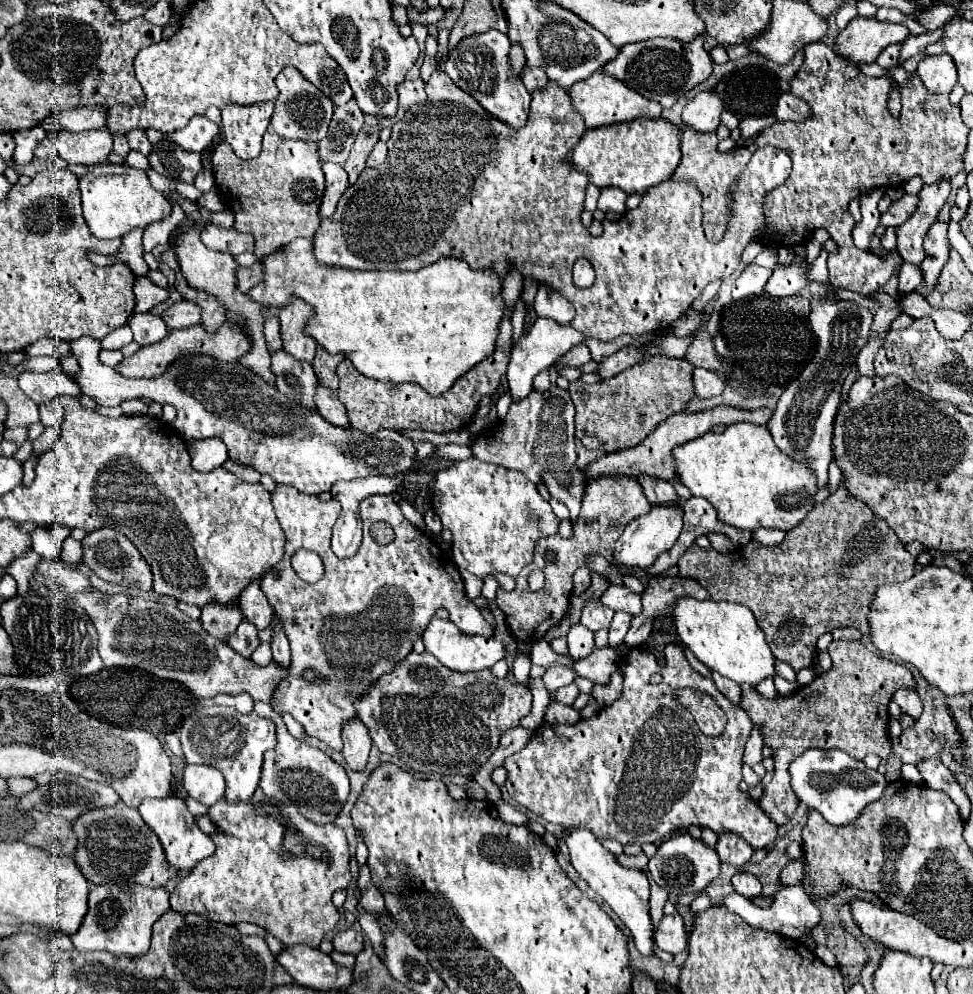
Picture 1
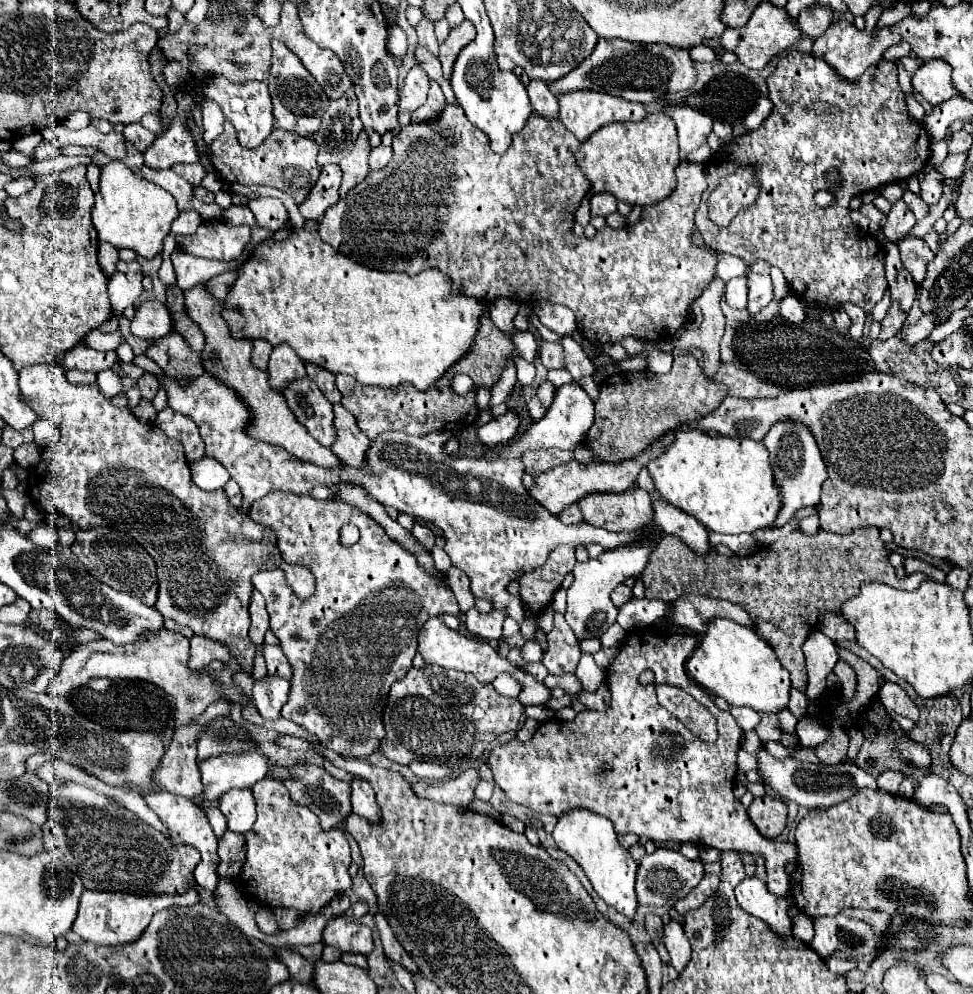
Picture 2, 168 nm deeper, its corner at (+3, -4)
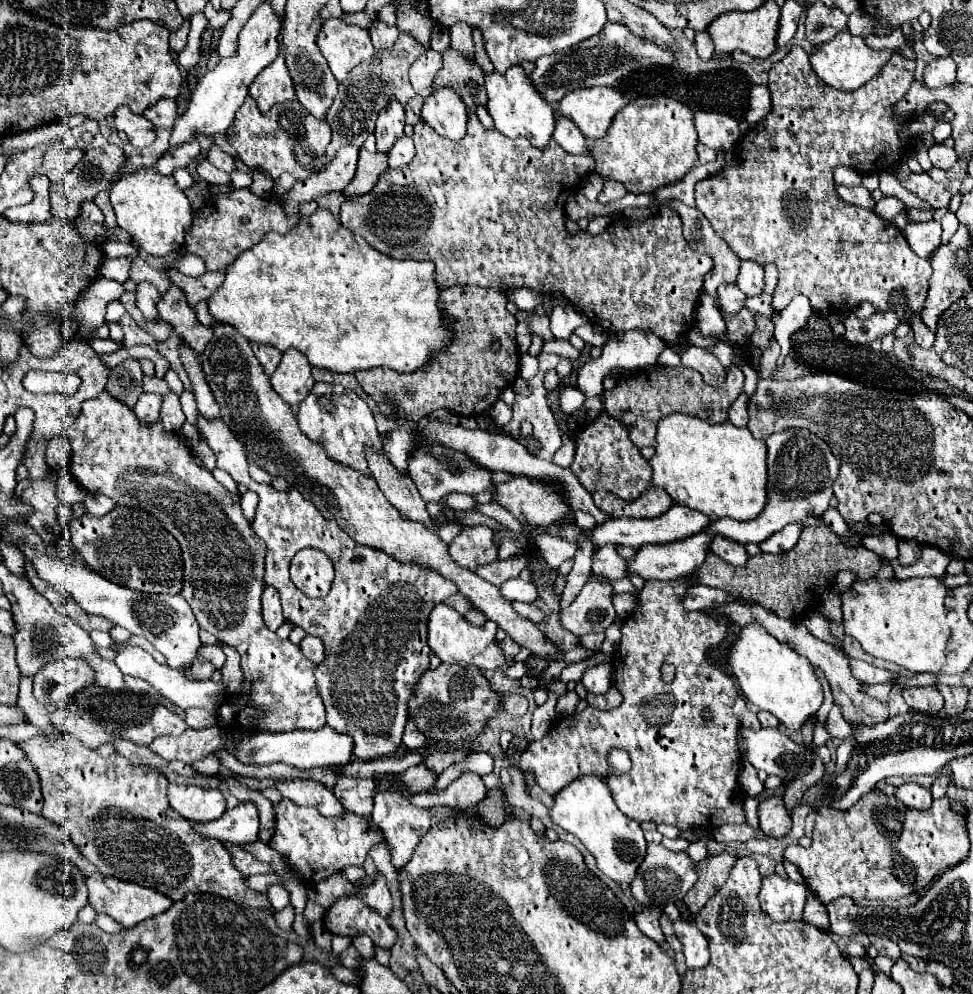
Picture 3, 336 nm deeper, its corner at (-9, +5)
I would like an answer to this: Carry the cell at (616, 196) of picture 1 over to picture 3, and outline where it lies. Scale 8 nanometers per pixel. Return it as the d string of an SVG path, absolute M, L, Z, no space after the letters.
M607 179L603 191L599 193L599 203L609 205L609 203L613 203L613 201L619 201L619 199L625 197L625 195L627 195L627 189L625 189L623 183L613 181L613 179Z

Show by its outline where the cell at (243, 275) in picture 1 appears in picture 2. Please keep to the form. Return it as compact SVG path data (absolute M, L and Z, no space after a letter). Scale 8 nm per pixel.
M223 272L223 274L217 274L213 278L209 278L205 284L207 284L207 290L213 298L217 298L221 302L221 298L227 294L227 290L231 288L231 282L235 282L235 272Z

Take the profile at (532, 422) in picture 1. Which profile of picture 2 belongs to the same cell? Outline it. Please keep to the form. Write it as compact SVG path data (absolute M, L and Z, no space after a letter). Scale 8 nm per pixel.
M545 380L545 382L537 388L537 398L539 398L545 406L551 406L553 394L555 394L555 386L553 386L549 380Z

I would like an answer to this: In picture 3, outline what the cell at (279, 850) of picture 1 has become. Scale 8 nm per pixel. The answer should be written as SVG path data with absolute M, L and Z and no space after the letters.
M281 799L273 803L275 811L275 835L269 841L271 849L285 859L285 867L295 871L303 883L315 879L323 881L335 873L341 873L347 865L363 865L369 849L383 841L383 833L377 825L367 825L357 815L345 819L327 819L315 807L299 807L293 801Z

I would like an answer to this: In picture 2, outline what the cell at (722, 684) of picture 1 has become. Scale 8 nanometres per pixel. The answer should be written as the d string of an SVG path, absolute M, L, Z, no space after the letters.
M731 706L729 712L737 718L737 724L739 724L745 732L757 728L757 724L759 724L759 720L761 720L761 716L755 714L755 710L747 710L747 708L735 708L735 706Z

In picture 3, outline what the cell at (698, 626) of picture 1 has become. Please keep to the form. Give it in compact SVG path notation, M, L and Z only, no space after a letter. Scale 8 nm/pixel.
M749 623L741 627L727 651L725 669L737 681L745 699L755 703L761 711L773 713L791 731L797 731L823 703L821 685L807 657L799 655L789 645L775 641L775 637L771 637L761 625Z

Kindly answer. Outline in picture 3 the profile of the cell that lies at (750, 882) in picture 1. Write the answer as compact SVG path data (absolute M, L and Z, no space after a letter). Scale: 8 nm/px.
M767 875L761 881L759 903L773 921L801 921L807 905L807 887L779 875Z

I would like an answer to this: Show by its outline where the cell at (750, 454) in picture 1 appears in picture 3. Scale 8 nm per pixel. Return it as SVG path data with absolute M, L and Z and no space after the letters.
M687 413L669 415L659 421L655 457L649 463L653 467L653 485L663 487L677 505L687 505L707 517L749 521L767 505L767 445L765 441L755 439L747 427L733 427L729 421L711 425Z

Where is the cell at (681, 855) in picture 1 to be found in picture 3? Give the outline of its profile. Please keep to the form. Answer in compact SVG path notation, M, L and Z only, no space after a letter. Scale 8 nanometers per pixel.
M649 845L647 857L637 869L637 875L631 883L631 893L641 905L663 907L665 903L675 903L685 897L685 893L695 885L699 875L695 873L695 861L687 853L673 853L663 845Z

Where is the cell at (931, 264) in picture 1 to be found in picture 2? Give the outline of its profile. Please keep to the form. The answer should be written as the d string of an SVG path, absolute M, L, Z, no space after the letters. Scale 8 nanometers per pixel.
M903 238L899 244L899 252L901 252L901 262L903 266L909 270L909 274L913 276L913 280L917 284L923 282L923 274L925 274L925 268L927 264L931 262L931 258L935 256L931 252L931 248L927 246L925 240L921 238Z

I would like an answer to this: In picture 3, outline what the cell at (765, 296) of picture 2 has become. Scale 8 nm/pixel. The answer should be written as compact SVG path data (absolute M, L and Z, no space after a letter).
M741 261L741 273L737 277L739 289L743 289L749 297L757 297L763 293L765 279L763 279L763 267L755 261Z

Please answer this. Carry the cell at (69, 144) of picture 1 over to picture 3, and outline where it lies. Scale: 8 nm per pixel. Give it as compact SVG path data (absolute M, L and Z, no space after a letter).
M119 107L115 111L115 129L123 131L129 143L137 149L149 147L155 141L155 125L143 115L135 115L129 107Z

